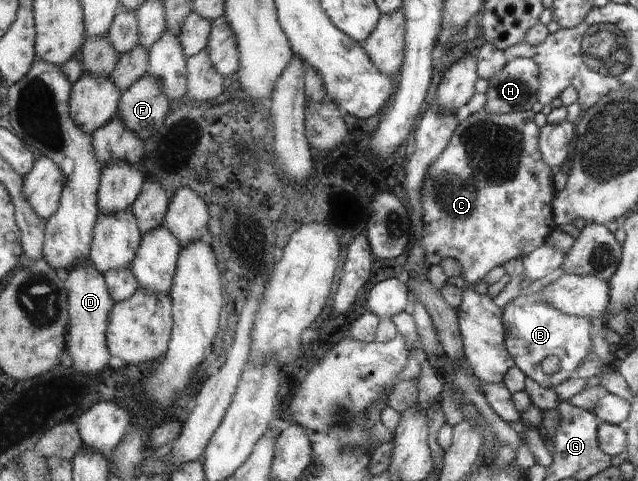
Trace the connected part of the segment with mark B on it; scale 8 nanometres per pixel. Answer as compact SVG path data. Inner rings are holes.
M539 292L514 297L506 303L501 313L504 349L525 378L532 379L543 389L552 389L571 378L577 370L578 363L591 352L588 318L564 315L562 311L556 311ZM548 356L554 356L558 360L558 371L553 375L545 375L540 367L541 361Z

